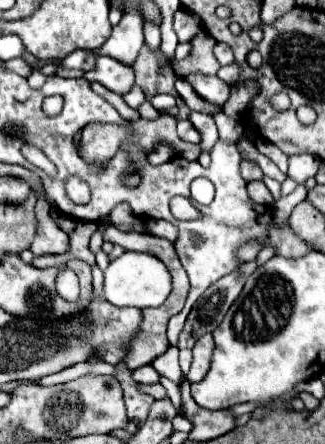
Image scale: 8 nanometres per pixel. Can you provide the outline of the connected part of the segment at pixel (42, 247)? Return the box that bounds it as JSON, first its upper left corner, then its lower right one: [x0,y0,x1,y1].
[30,196,70,256]

